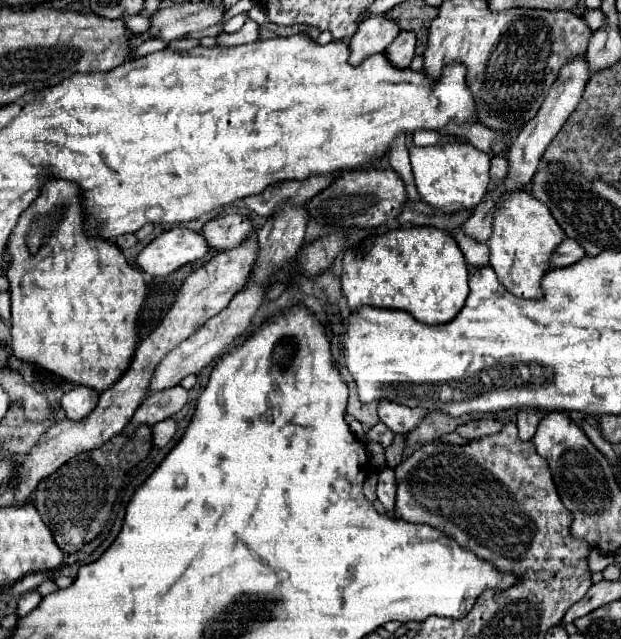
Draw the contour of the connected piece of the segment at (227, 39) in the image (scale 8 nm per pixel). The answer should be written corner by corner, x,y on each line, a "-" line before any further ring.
247,19
247,23
237,31
237,33
219,33
217,35
217,45
243,45
243,43
253,43
259,39
259,25
253,19

